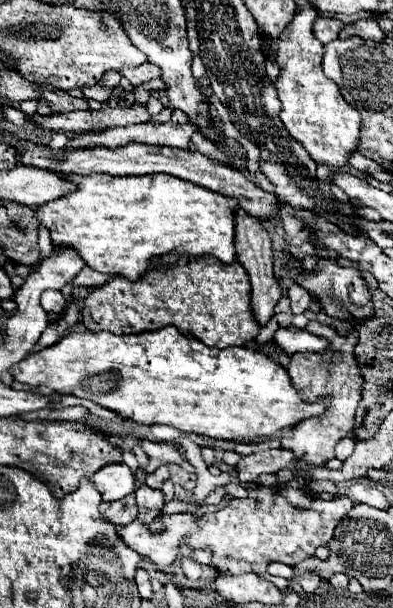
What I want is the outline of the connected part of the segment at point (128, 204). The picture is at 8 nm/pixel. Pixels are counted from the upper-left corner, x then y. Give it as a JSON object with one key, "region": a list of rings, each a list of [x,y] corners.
{"region":[[[152,173],[140,177],[118,177],[118,175],[66,175],[74,179],[78,189],[66,197],[46,203],[36,209],[36,215],[44,227],[50,229],[54,247],[72,247],[80,253],[84,263],[94,271],[108,275],[126,275],[138,279],[150,259],[162,253],[190,253],[190,255],[212,255],[222,263],[236,261],[234,247],[234,211],[238,209],[236,199],[226,199],[206,187],[186,183],[174,175]]]}

